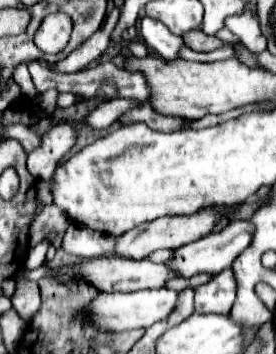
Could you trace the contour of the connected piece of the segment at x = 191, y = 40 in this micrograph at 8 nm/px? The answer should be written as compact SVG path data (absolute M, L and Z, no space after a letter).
M195 29L195 31L187 31L185 35L181 35L183 41L193 49L193 51L215 51L219 47L223 47L225 43L217 37L209 37L205 35L201 29Z

